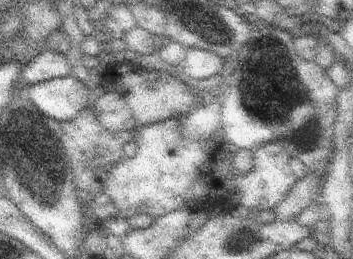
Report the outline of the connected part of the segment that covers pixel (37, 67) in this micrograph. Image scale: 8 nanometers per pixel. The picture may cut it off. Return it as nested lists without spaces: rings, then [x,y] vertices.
[[[44,48],[28,66],[22,68],[22,74],[18,78],[20,82],[16,88],[20,94],[24,94],[26,88],[30,88],[36,82],[66,78],[66,76],[72,76],[72,72],[74,72],[74,68],[64,58],[64,54],[52,52],[50,48]]]

